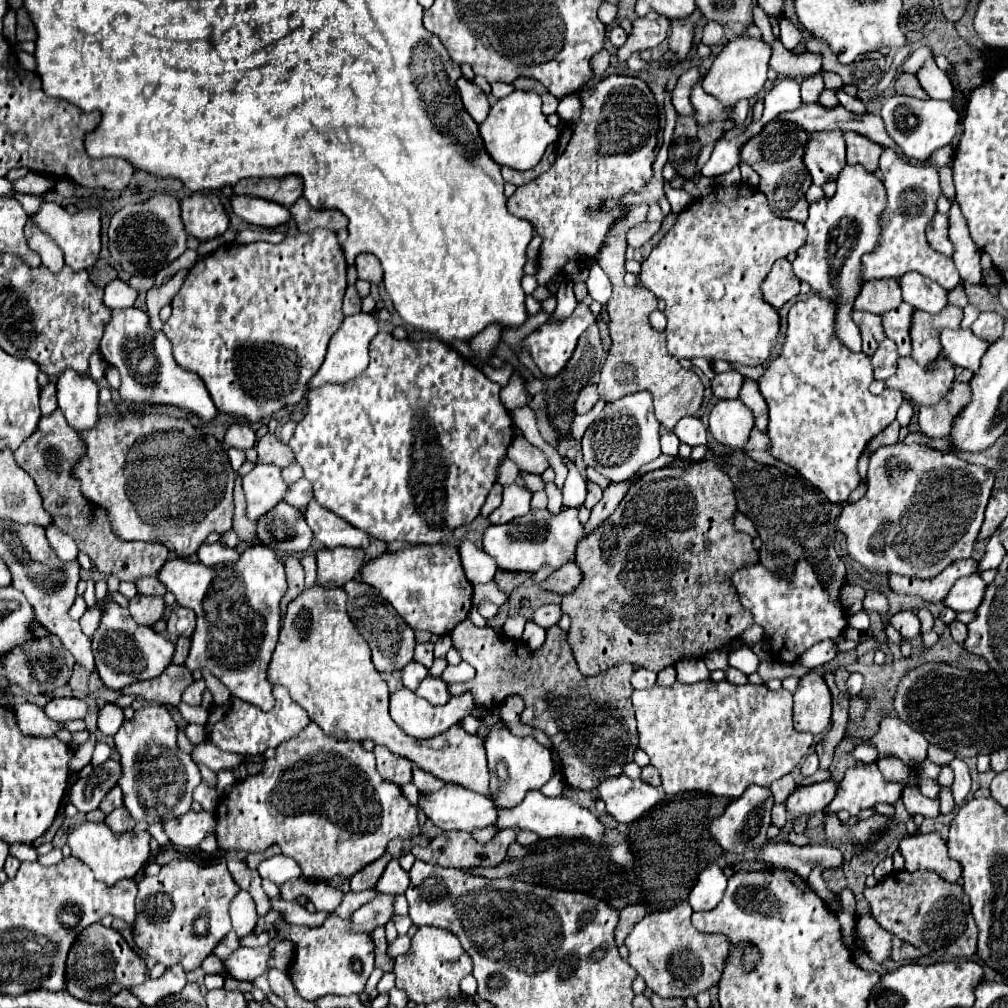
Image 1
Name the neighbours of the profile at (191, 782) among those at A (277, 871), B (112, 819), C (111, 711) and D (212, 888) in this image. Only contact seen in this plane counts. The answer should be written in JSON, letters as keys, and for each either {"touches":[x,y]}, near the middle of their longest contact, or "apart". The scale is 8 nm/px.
{"A":"apart","B":{"touches":[130,814]},"C":{"touches":[119,728]},"D":"apart"}

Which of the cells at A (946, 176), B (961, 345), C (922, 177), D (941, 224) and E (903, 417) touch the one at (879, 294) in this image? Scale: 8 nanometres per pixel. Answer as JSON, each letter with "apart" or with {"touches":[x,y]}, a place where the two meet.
{"A":"apart","B":"apart","C":{"touches":[880,278]},"D":"apart","E":"apart"}

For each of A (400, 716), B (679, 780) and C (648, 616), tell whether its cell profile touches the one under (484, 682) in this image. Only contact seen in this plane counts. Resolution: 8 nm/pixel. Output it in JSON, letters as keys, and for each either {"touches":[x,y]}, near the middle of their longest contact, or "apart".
{"A":{"touches":[464,693]},"B":{"touches":[635,718]},"C":{"touches":[599,672]}}

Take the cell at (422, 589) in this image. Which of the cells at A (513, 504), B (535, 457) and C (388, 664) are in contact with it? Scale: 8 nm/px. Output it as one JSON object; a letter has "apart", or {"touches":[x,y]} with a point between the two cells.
{"A":"apart","B":"apart","C":{"touches":[387,601]}}

